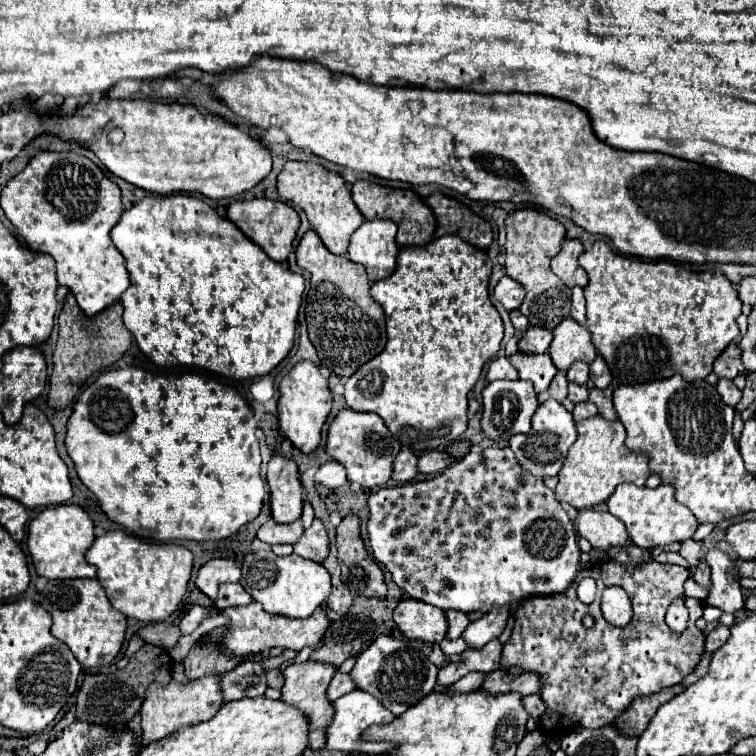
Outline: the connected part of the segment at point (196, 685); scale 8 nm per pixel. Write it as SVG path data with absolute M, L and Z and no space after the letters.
M207 674L199 680L189 680L185 684L171 680L169 684L161 686L153 682L145 694L145 702L141 706L141 728L143 728L143 744L157 742L173 734L183 726L191 726L197 722L205 722L217 714L223 706L223 692L221 692L221 676Z

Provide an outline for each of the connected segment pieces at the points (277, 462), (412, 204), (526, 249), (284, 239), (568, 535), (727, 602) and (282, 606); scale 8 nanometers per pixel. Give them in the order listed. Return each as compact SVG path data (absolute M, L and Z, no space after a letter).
M273 456L269 460L267 482L271 488L271 516L279 524L295 522L303 508L303 486L299 486L299 472L293 460Z
M357 180L351 188L353 194L353 202L357 204L357 208L361 210L361 214L365 216L365 220L375 220L375 218L385 218L385 220L393 220L397 222L397 244L403 246L425 246L433 240L435 234L435 216L429 210L429 206L425 202L421 202L421 198L413 192L413 190L395 190L395 188L387 188L387 186L379 186L375 182L369 180Z
M519 208L511 212L505 218L505 226L507 226L507 242L505 242L507 276L523 284L523 288L527 290L527 296L519 310L529 318L531 326L543 326L547 330L553 330L561 320L569 316L571 308L571 290L549 268L551 258L561 250L561 242L565 238L565 226L559 220L535 208Z
M253 198L253 200L237 200L231 202L227 208L227 218L251 240L255 242L271 260L285 262L291 244L295 240L297 228L299 228L299 214L285 202L279 200L267 200L267 198Z
M509 446L505 448L487 448L483 454L467 454L465 458L461 458L459 462L455 462L453 466L449 466L443 474L431 478L431 480L423 480L423 482L411 482L407 486L395 486L395 488L381 488L375 494L369 496L369 510L371 510L371 518L367 524L369 530L369 538L371 538L371 550L373 556L379 564L383 564L395 584L409 594L411 598L419 598L431 606L437 606L441 610L459 610L459 612L473 612L473 610L481 610L481 612L489 612L493 608L493 604L497 606L515 606L525 598L531 598L535 594L543 594L543 596L551 596L557 594L561 590L567 590L569 584L573 582L573 578L577 576L581 562L581 550L577 544L577 536L575 536L575 526L571 522L571 518L567 516L567 512L561 508L561 504L555 500L553 490L549 490L543 484L543 478L535 478L529 472L525 472L517 462L515 462L515 454L509 450Z
M713 548L707 552L707 564L711 566L711 594L705 602L721 608L723 612L735 614L743 608L745 598L733 560L721 548Z
M259 550L245 556L241 566L239 584L263 604L269 614L281 614L289 618L307 618L311 616L329 596L331 592L331 576L323 564L303 560L297 554L277 558L271 550Z

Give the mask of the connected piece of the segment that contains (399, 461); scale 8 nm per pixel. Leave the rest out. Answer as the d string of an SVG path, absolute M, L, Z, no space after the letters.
M403 450L395 458L395 468L393 468L393 480L397 484L407 484L417 476L417 456L411 450Z

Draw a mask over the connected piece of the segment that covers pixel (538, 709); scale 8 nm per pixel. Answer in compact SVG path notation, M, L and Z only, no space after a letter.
M529 694L523 698L523 704L525 704L525 710L529 712L529 716L535 716L539 718L543 712L545 712L545 704L541 700L539 694Z

